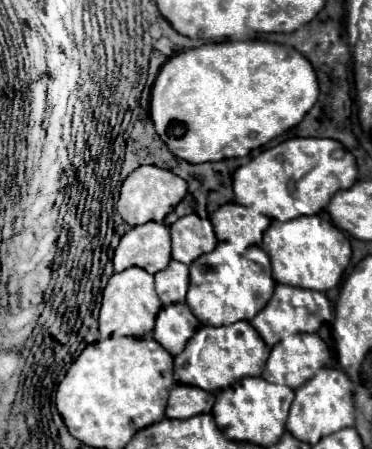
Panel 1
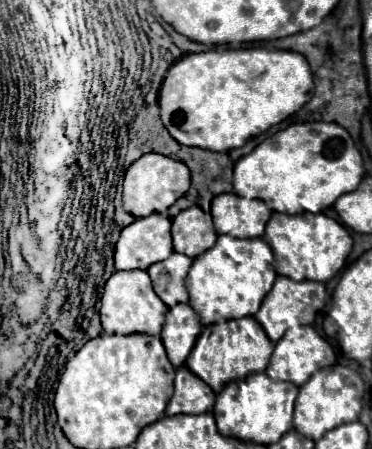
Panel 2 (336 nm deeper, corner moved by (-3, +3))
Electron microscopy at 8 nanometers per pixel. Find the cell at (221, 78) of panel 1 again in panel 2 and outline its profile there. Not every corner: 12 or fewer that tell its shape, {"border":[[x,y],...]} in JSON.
{"border":[[190,53],[162,81],[168,133],[230,151],[312,95],[306,57]]}

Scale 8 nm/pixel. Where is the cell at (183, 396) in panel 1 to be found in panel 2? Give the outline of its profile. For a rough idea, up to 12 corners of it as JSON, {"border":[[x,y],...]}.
{"border":[[186,367],[166,415],[212,411],[216,393]]}

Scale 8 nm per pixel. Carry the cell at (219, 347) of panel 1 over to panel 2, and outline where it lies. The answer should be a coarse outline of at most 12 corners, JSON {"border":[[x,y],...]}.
{"border":[[254,317],[208,325],[186,367],[220,393],[274,351]]}

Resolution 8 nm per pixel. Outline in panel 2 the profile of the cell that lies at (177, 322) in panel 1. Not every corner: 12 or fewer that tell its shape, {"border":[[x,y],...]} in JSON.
{"border":[[190,305],[170,307],[160,337],[174,367],[200,331]]}

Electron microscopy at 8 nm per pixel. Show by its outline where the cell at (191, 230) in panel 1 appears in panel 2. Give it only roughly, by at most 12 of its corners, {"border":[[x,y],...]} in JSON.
{"border":[[200,207],[172,219],[174,251],[198,257],[216,243],[210,213]]}

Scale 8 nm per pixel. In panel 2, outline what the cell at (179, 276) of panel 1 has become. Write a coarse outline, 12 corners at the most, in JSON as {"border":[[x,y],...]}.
{"border":[[172,253],[148,269],[156,295],[168,305],[188,303],[192,259]]}

